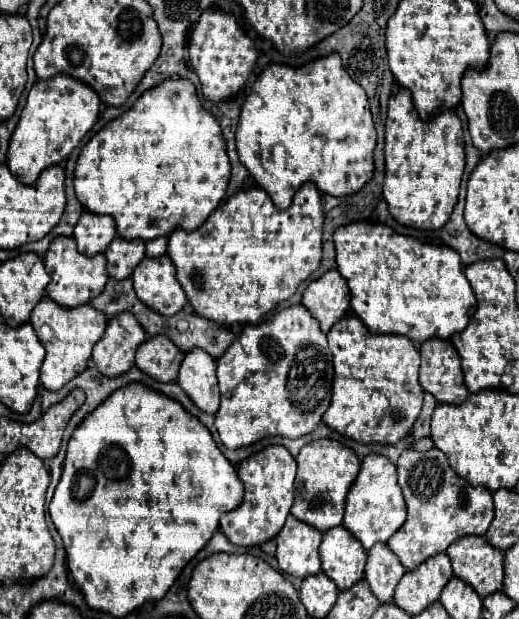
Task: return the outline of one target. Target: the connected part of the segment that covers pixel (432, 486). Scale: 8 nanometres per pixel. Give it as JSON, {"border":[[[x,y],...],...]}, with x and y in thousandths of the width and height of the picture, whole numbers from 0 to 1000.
{"border":[[[844,724],[825,730],[778,727],[767,743],[767,782],[775,788],[786,837],[778,850],[748,872],[748,882],[771,901],[778,918],[794,921],[809,914],[821,901],[844,892],[859,892],[859,885],[898,863],[933,866],[948,837],[952,814],[948,795],[933,785],[909,785],[902,775],[886,772],[867,753]]]}

